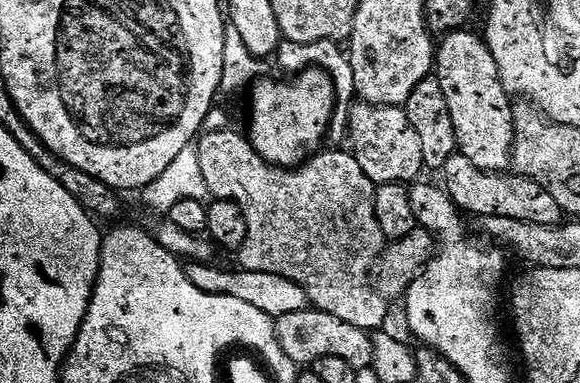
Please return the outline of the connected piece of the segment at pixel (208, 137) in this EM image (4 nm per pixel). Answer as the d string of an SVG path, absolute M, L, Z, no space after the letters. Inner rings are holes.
M234 129L207 131L198 138L197 146L208 196L233 201L241 205L245 213L249 237L245 237L245 245L241 245L237 253L238 266L253 273L285 277L303 290L314 310L341 317L341 321L349 321L349 325L357 325L362 331L378 332L387 319L389 303L375 290L373 272L389 241L385 233L381 233L381 225L377 225L377 185L365 177L365 169L361 169L358 158L352 152L350 155L347 151L324 150L302 167L288 169L266 163L253 149L250 138Z

